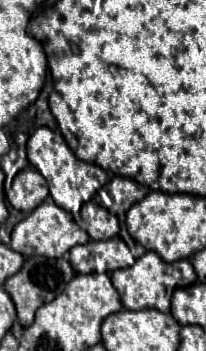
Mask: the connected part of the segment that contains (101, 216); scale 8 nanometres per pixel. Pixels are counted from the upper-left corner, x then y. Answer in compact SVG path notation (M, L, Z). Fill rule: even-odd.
M88 202L88 206L84 206L82 220L84 220L84 230L92 240L110 240L118 236L120 230L118 218L94 202Z

